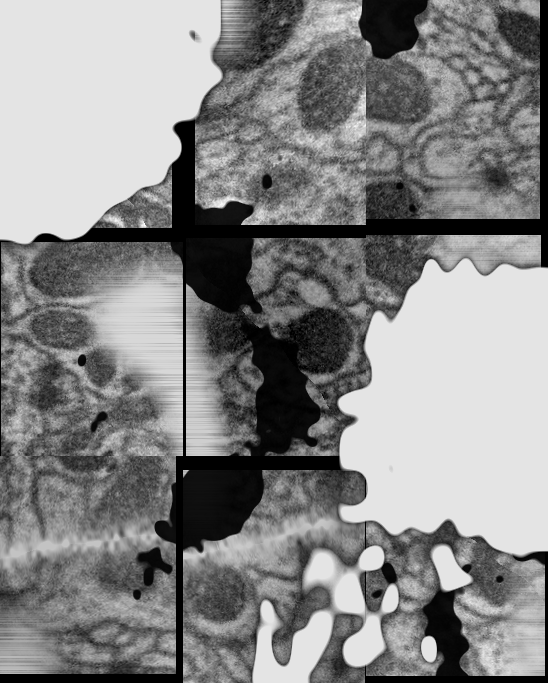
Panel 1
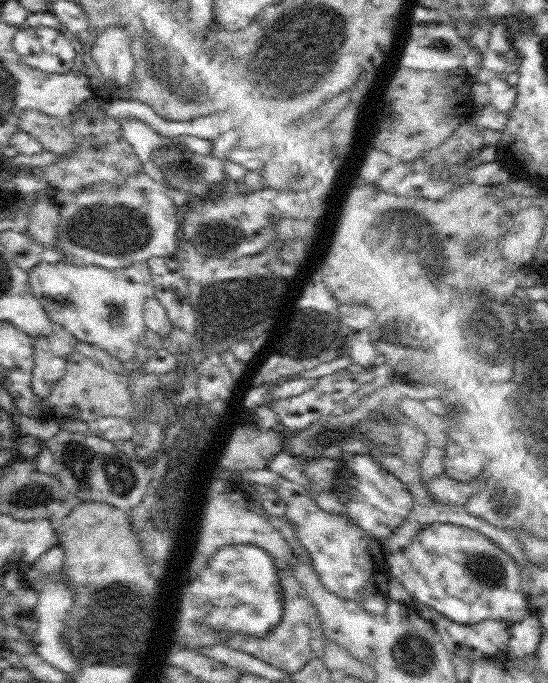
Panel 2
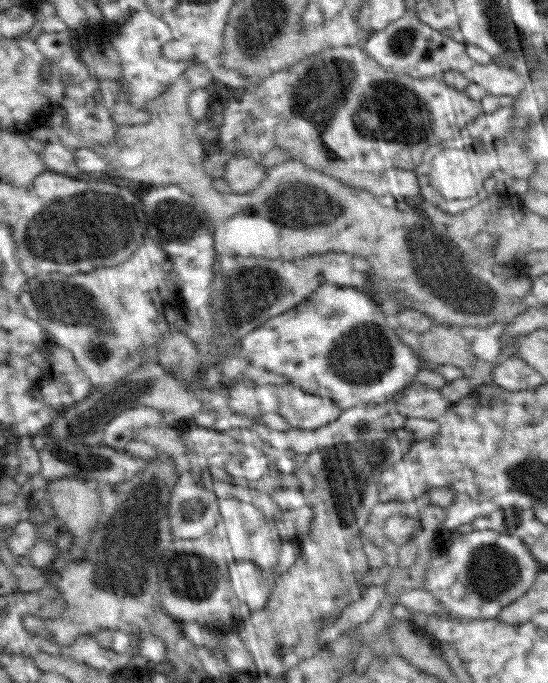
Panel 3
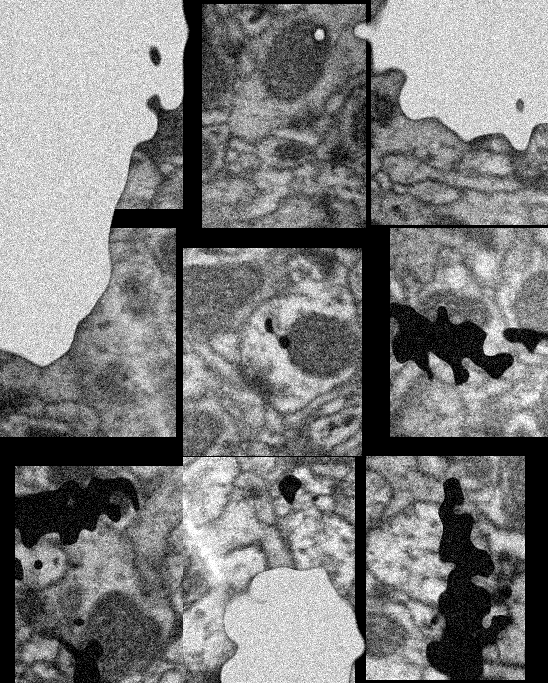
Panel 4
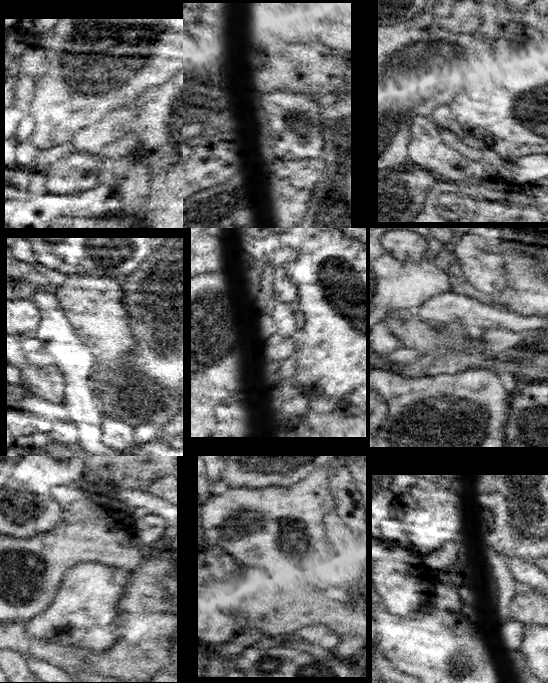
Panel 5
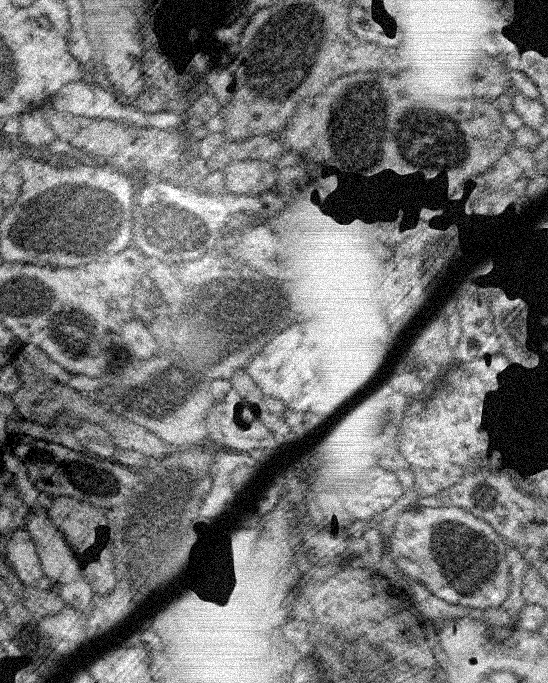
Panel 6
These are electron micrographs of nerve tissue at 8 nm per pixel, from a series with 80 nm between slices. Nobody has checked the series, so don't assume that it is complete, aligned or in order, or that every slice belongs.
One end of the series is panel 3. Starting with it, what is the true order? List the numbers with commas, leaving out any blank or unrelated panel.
3, 1, 6, 5, 2, 4

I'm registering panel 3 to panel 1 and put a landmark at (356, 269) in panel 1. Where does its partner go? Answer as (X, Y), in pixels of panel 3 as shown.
(401, 282)

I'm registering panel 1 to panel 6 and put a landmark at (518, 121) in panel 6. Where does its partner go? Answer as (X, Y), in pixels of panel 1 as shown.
(475, 79)

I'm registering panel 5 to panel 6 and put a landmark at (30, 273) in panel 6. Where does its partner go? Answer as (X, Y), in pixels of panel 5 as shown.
(251, 498)

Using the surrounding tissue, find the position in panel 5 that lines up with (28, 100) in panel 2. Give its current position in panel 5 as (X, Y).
(386, 294)

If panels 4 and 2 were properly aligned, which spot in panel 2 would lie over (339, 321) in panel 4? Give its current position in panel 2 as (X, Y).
(313, 311)

